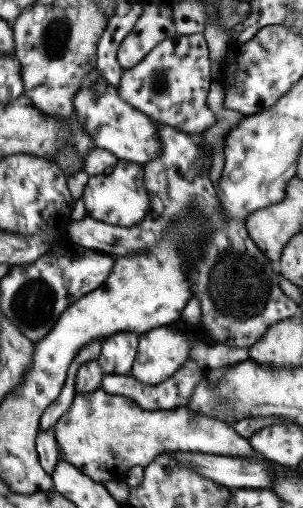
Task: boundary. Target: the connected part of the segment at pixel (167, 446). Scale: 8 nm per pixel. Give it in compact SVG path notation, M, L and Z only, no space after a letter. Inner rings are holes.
M98 387L91 392L74 392L66 412L52 427L60 459L73 465L91 481L122 482L134 466L143 468L158 454L198 452L226 457L258 457L249 443L231 425L194 414L187 406L170 410L142 410L131 399L110 395Z

